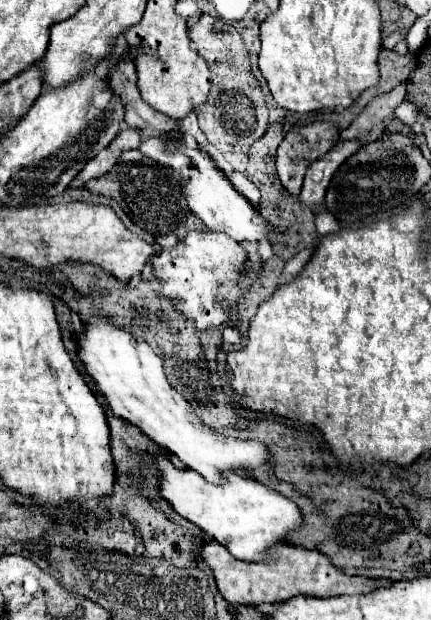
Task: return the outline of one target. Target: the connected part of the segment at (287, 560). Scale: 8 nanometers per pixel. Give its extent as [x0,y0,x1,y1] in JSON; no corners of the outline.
[198,540,376,604]

